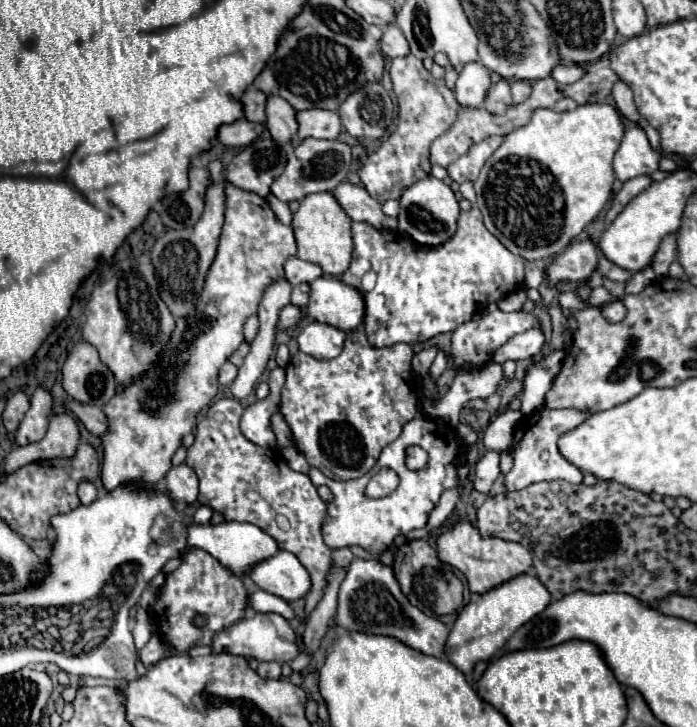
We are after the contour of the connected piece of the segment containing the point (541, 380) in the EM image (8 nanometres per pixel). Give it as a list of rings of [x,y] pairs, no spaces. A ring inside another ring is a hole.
[[[554,350],[548,356],[542,356],[540,360],[534,360],[524,374],[524,394],[522,394],[522,412],[532,414],[534,410],[540,410],[544,406],[544,394],[548,392],[552,384],[552,376],[560,372],[564,360],[562,350]]]

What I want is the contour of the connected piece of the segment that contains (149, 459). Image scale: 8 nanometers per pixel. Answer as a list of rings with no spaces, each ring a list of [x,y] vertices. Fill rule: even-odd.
[[[224,182],[226,194],[226,212],[224,228],[218,242],[218,254],[212,262],[212,268],[204,282],[202,302],[196,308],[196,314],[184,320],[176,320],[176,330],[160,354],[160,362],[150,368],[138,382],[118,392],[106,404],[106,416],[110,420],[108,432],[102,436],[104,444],[104,464],[102,464],[102,484],[108,492],[124,484],[140,484],[144,488],[154,488],[160,478],[172,468],[170,458],[180,448],[184,434],[192,432],[196,426],[196,414],[212,402],[218,392],[218,368],[228,360],[228,356],[244,342],[244,322],[248,316],[258,312],[264,290],[284,278],[284,262],[290,256],[296,256],[296,242],[290,226],[284,226],[276,220],[268,202],[252,192],[244,192],[230,182]]]

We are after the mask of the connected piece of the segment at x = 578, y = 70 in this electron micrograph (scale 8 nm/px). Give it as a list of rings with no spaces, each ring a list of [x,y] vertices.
[[[560,64],[554,68],[552,72],[552,78],[560,84],[572,84],[576,82],[580,76],[584,74],[584,68],[582,66],[574,66],[574,64]]]

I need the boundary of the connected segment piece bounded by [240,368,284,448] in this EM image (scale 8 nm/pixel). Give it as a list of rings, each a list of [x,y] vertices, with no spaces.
[[[274,368],[270,372],[270,396],[266,400],[254,402],[252,406],[248,406],[242,414],[240,420],[240,430],[242,434],[262,446],[262,448],[276,448],[276,436],[270,428],[270,416],[274,412],[278,412],[280,408],[280,388],[282,388],[282,380],[284,380],[284,368]]]

